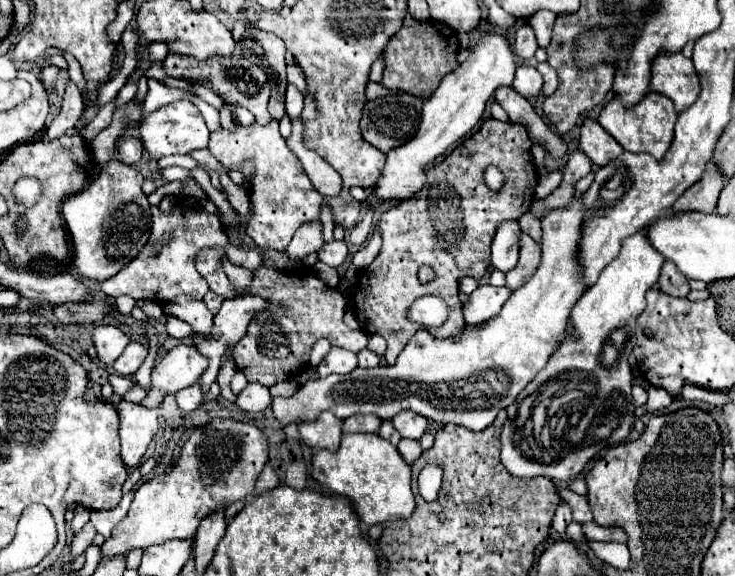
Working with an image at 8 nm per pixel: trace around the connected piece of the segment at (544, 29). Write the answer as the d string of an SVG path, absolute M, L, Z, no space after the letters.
M541 9L541 11L537 11L537 13L529 19L529 25L535 29L539 47L547 47L547 45L549 45L555 17L557 17L555 13L551 13L551 11L547 11L547 9Z

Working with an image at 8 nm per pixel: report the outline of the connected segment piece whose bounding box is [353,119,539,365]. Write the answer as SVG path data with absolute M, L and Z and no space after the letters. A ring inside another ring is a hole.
M487 119L483 121L481 129L471 135L469 139L465 139L457 149L453 149L441 163L437 163L435 167L427 169L427 183L423 185L423 189L409 197L407 201L391 201L393 205L381 215L379 225L383 231L383 247L377 255L377 259L359 271L359 281L357 281L357 289L355 289L355 297L353 297L353 309L355 309L355 317L359 321L359 327L365 333L379 333L381 337L385 337L387 341L387 351L385 351L385 359L389 365L395 363L397 355L403 351L403 347L407 345L407 341L413 337L415 331L421 329L419 323L413 323L411 319L407 319L409 307L413 305L415 299L423 297L423 295L437 295L441 297L447 305L449 305L449 317L443 325L439 327L429 327L429 333L437 339L445 339L445 337L455 337L461 333L461 327L465 327L465 319L463 319L463 311L461 311L461 301L457 295L457 283L461 279L461 273L479 273L487 271L489 263L491 263L491 241L495 237L497 227L503 221L509 219L517 219L525 213L525 203L527 203L527 211L531 209L533 203L533 189L537 185L537 169L533 167L533 159L531 159L531 149L533 141L527 133L527 129L523 125L517 123L503 123L497 119ZM489 165L495 165L501 169L505 183L499 191L493 191L487 187L485 183L485 169ZM429 265L435 271L435 279L429 283L421 283L419 281L419 267Z

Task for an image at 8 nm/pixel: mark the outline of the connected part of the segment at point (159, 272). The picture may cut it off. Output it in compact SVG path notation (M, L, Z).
M187 205L177 207L171 213L163 213L159 207L151 207L151 213L153 213L153 227L145 249L141 249L141 253L115 277L99 283L99 289L107 297L115 299L121 295L129 295L133 299L151 299L157 303L169 303L179 295L203 299L203 295L209 291L209 285L195 269L195 261L199 251L209 247L225 249L229 260L237 266L256 269L262 264L258 247L242 250L229 243L219 217L213 213Z

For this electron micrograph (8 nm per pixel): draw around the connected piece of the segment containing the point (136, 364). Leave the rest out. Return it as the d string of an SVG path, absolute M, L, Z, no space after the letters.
M131 341L131 343L125 347L125 351L119 355L119 359L113 363L113 369L115 369L117 373L125 375L125 377L127 377L127 375L133 375L133 373L141 367L141 363L145 361L147 353L149 353L149 349L147 349L143 343Z

